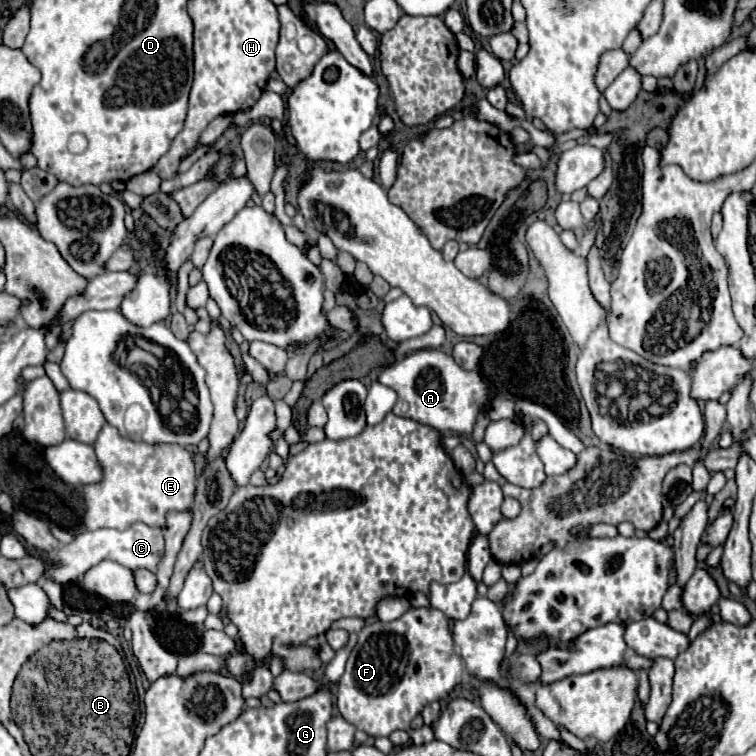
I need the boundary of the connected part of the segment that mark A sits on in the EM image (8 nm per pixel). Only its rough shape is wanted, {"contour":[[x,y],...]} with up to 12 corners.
{"contour":[[438,349],[386,367],[394,413],[470,435],[490,405],[478,371]]}

